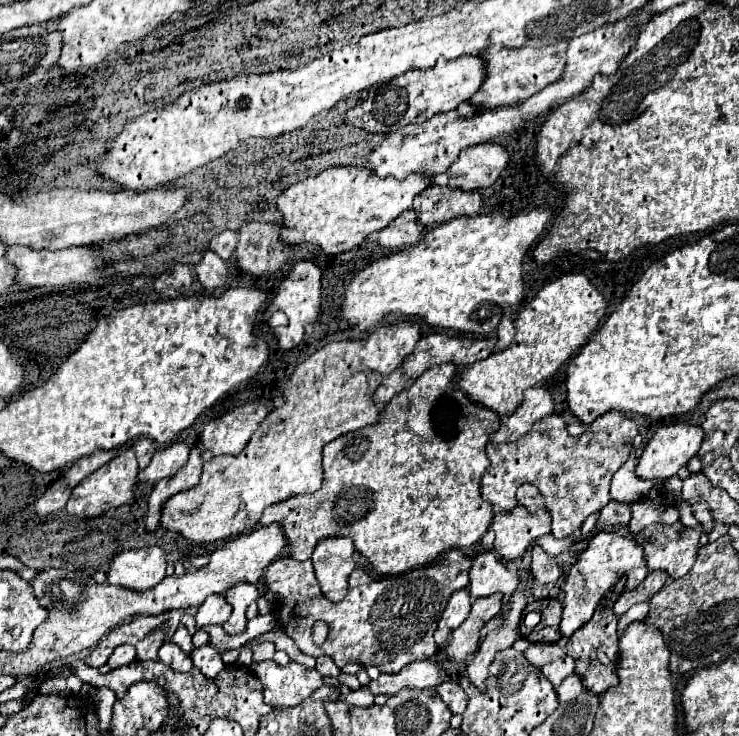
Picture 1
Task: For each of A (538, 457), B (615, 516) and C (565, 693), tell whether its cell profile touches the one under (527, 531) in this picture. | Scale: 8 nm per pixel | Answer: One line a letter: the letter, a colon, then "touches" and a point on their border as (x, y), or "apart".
A: touches (548, 516)
B: apart
C: apart

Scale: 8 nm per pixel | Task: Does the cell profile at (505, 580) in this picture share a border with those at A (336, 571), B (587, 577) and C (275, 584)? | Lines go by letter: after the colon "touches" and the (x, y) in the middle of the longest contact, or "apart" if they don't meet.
A: apart
B: apart
C: touches (468, 571)

